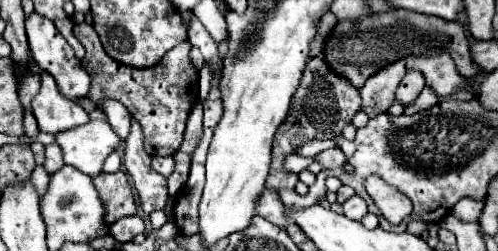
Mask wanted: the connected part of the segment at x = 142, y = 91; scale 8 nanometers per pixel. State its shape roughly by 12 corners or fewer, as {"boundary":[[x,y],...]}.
{"boundary":[[76,25],[88,99],[118,99],[140,121],[148,155],[174,155],[198,93],[178,43],[154,67],[108,57]]}

